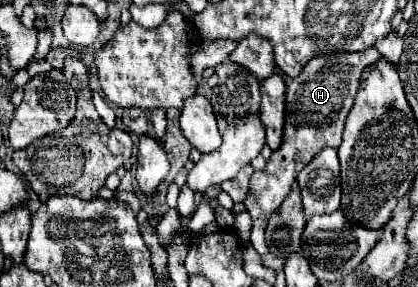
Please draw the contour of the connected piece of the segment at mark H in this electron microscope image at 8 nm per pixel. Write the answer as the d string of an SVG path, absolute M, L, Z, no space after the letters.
M368 48L364 52L346 52L346 60L342 54L328 54L328 56L316 56L310 60L310 64L304 68L304 72L296 80L288 80L288 92L286 92L286 104L288 104L288 116L286 116L286 128L284 128L284 142L280 150L272 152L270 160L266 162L266 168L262 172L254 172L250 178L250 194L244 198L244 206L248 214L252 216L252 234L250 244L254 250L262 256L268 252L266 240L264 240L264 228L268 224L268 218L274 210L280 208L284 198L288 196L296 174L312 160L316 152L324 146L338 148L342 142L342 130L346 116L352 108L354 96L360 86L362 70L374 62L378 62L382 56L376 48Z

